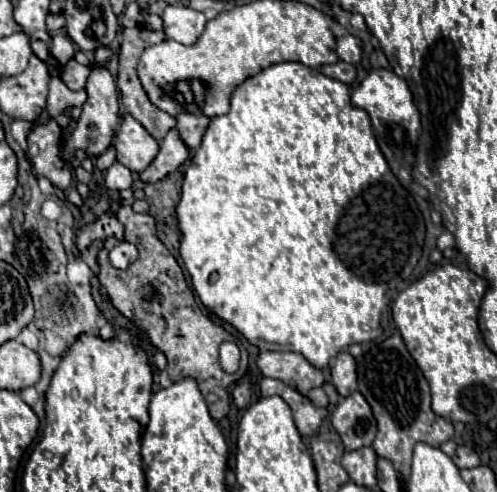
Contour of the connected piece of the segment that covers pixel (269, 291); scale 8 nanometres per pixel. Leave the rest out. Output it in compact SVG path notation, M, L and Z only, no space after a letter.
M278 63L278 65L270 65L268 69L260 71L258 75L246 79L242 85L238 85L234 89L234 93L230 95L230 111L226 115L220 115L220 117L214 117L202 137L202 145L198 149L198 153L194 153L192 157L192 163L190 167L186 169L184 173L184 183L182 183L182 197L180 197L180 203L176 207L176 219L178 219L178 229L182 233L182 241L180 241L180 255L184 259L184 265L188 267L188 273L190 273L190 279L192 279L192 285L194 285L194 291L196 295L200 297L200 301L216 315L220 317L222 321L230 323L232 327L236 327L254 347L258 347L260 351L296 351L296 353L302 353L310 365L314 365L316 369L322 369L330 363L332 357L338 355L338 351L342 349L348 349L348 345L352 343L364 343L364 341L370 341L370 339L376 339L378 335L384 333L386 325L390 323L390 299L394 299L394 295L398 293L398 287L400 283L404 283L412 269L416 267L420 255L422 255L422 245L424 245L424 221L422 221L422 215L412 199L412 195L394 179L394 175L390 173L390 167L384 159L384 155L380 153L378 149L378 143L374 139L374 133L372 133L372 125L370 125L370 117L366 115L366 111L358 109L358 107L352 107L350 103L350 87L344 85L344 83L338 83L336 79L330 79L326 75L322 75L318 69L310 69L302 63Z

